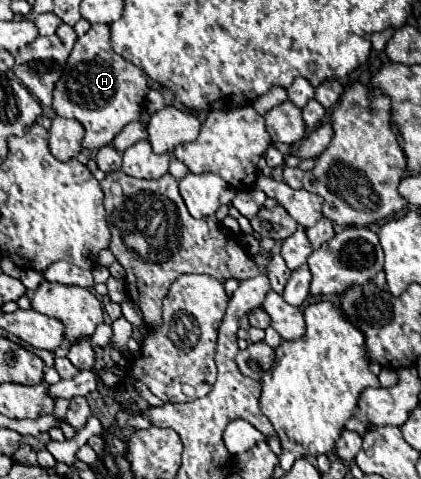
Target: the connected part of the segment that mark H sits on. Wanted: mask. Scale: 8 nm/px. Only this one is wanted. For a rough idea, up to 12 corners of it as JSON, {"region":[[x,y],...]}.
{"region":[[109,25],[75,41],[53,111],[85,149],[139,119],[145,73],[111,49]]}

